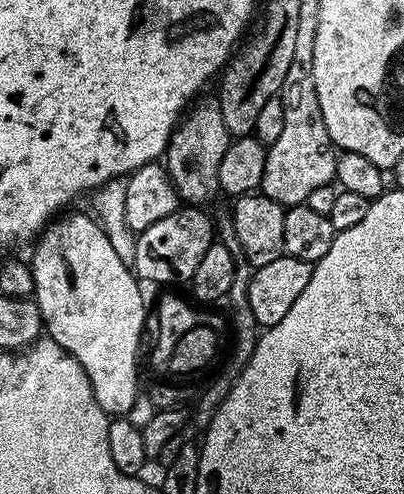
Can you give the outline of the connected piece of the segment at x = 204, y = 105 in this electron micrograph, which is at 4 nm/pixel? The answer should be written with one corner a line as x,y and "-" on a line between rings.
217,98
202,99
183,114
164,152
164,166
183,204
202,205
205,199
216,195
220,160
231,142
232,136
224,125
224,113
220,113

